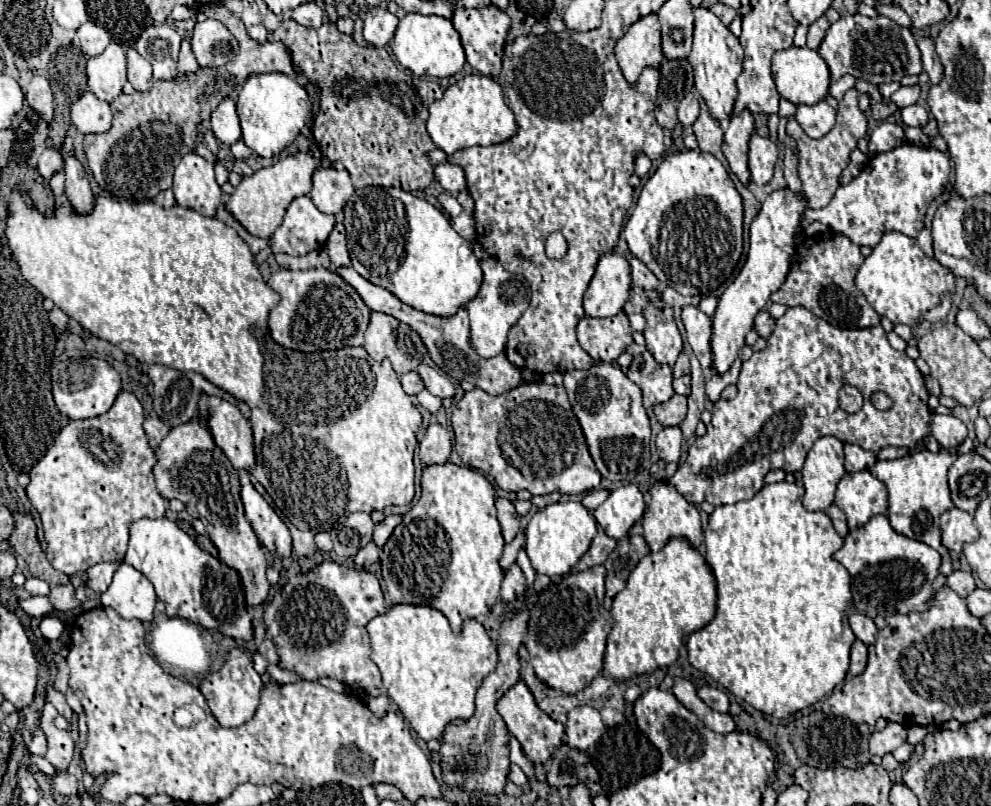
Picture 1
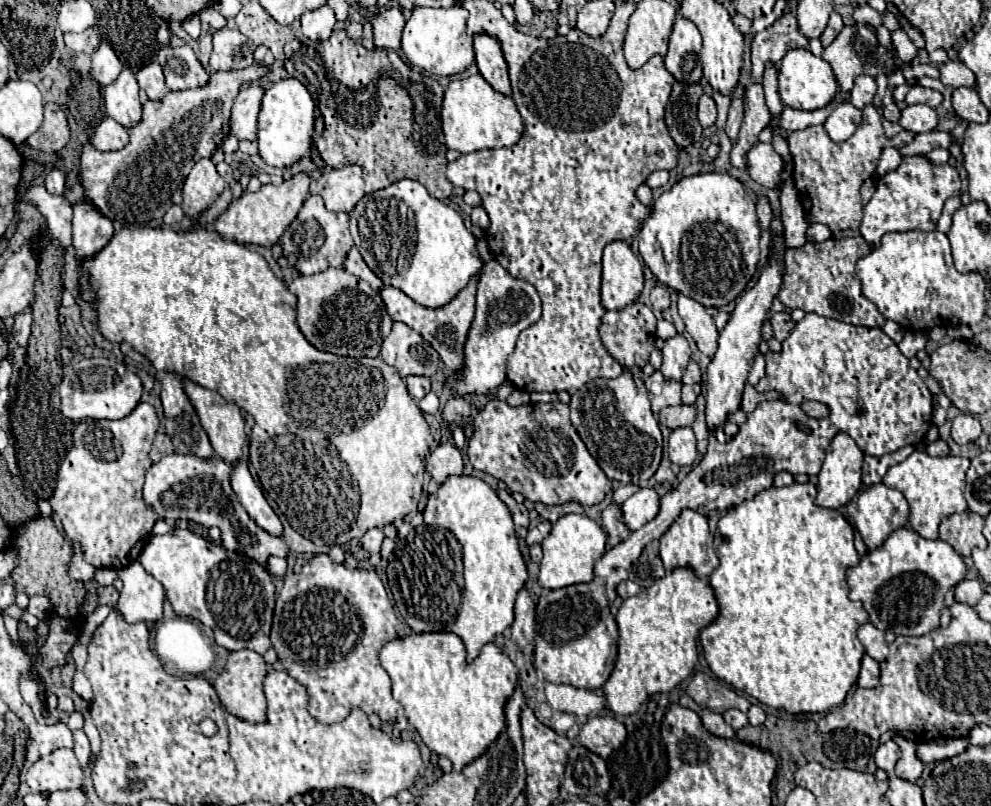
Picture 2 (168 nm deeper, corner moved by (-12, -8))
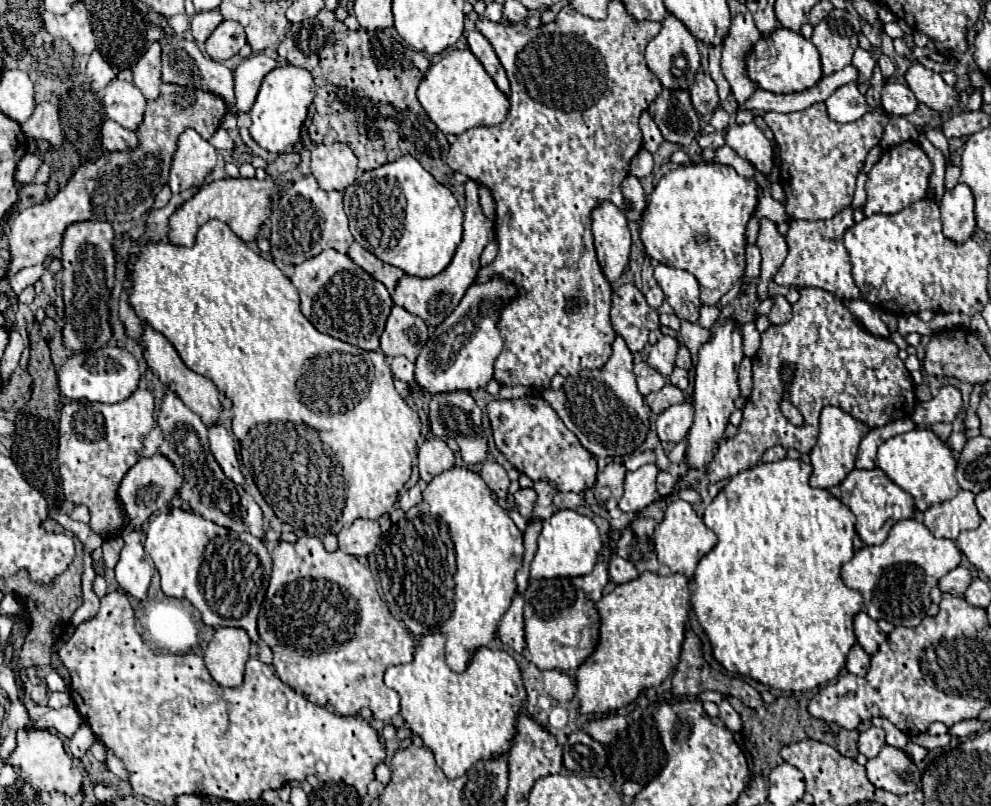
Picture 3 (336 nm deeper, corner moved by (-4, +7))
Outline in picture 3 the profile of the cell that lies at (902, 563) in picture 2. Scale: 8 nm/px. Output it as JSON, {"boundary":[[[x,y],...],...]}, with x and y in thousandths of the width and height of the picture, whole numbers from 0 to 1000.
{"boundary":[[[908,645],[900,653],[888,677],[872,677],[850,702],[850,720],[864,730],[872,742],[872,757],[882,769],[894,769],[902,777],[926,777],[938,754],[938,732],[947,720],[969,700],[971,685],[961,670],[945,667],[924,645]]]}

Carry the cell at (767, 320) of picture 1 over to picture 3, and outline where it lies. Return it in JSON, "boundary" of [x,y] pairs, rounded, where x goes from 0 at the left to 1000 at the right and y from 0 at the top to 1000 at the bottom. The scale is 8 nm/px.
{"boundary":[[[781,367],[779,370],[779,385],[775,390],[777,402],[793,402],[799,395],[799,380],[791,367]]]}

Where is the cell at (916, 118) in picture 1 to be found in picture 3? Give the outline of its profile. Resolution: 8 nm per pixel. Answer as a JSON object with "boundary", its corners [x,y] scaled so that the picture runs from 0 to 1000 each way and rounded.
{"boundary":[[[894,104],[890,109],[890,134],[896,141],[914,144],[914,141],[924,139],[926,124],[924,124],[922,114],[916,107],[912,107],[912,104]]]}

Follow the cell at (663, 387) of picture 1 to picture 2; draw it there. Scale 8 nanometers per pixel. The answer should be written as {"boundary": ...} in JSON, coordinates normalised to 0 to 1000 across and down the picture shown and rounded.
{"boundary":[[[660,460],[660,465],[656,465],[652,473],[650,473],[654,488],[656,488],[656,498],[658,498],[658,510],[660,515],[664,515],[664,510],[668,505],[674,505],[674,502],[686,502],[686,483],[688,483],[688,475],[684,473],[676,473],[676,470],[670,470],[670,465],[666,460]]]}

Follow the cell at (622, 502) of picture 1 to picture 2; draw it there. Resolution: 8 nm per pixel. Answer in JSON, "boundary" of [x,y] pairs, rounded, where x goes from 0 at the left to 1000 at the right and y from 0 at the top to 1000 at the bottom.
{"boundary":[[[658,604],[646,607],[632,624],[628,624],[628,644],[636,659],[650,654],[666,634],[666,617]]]}

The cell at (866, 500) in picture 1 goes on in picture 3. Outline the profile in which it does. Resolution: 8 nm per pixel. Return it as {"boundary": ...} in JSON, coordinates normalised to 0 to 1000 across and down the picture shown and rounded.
{"boundary":[[[888,581],[882,583],[860,583],[854,596],[848,600],[850,623],[864,640],[864,660],[872,670],[872,675],[890,675],[896,665],[896,658],[912,643],[922,640],[920,615],[904,603]]]}

